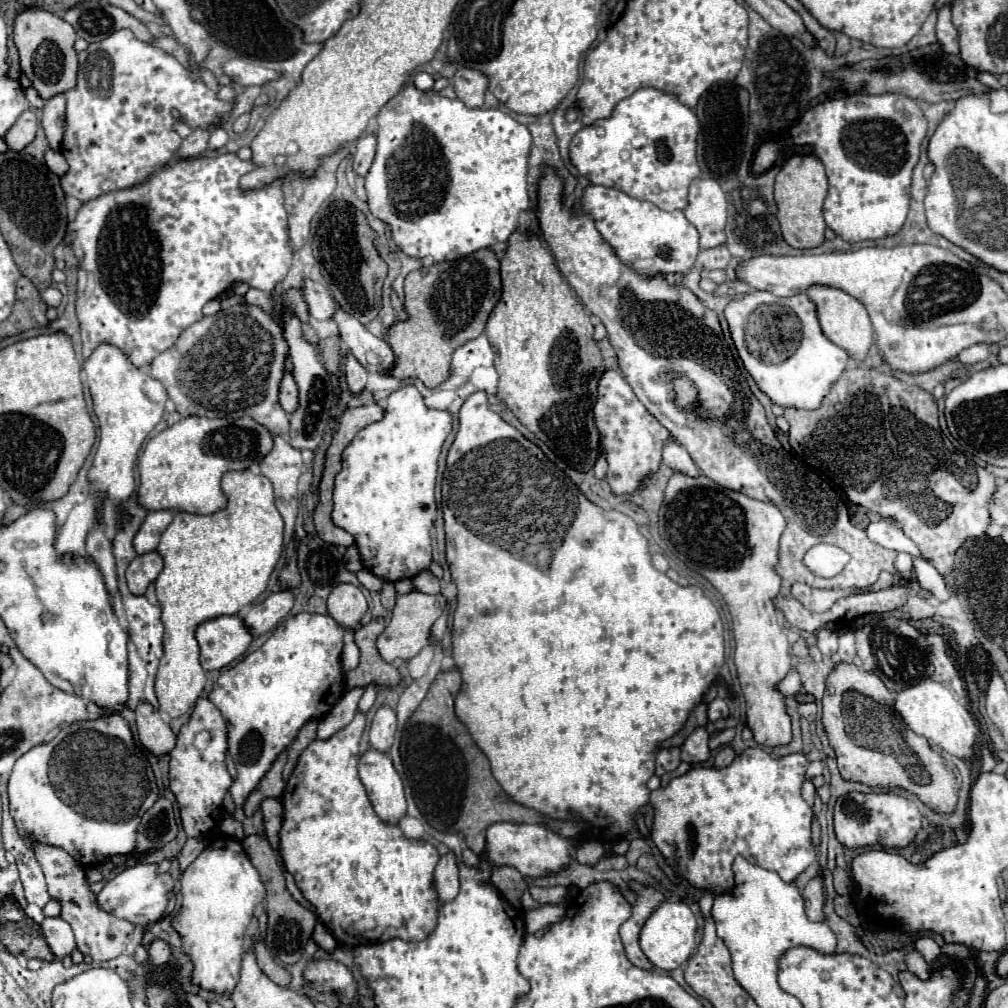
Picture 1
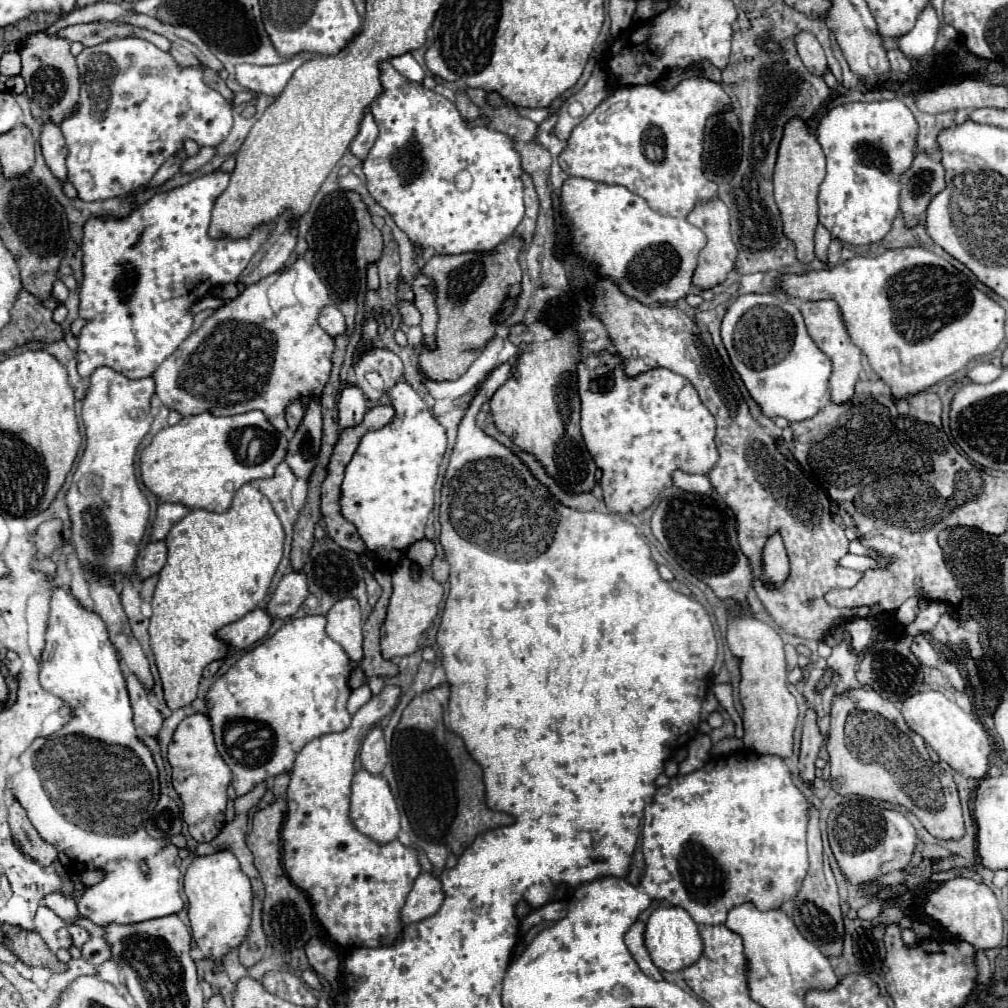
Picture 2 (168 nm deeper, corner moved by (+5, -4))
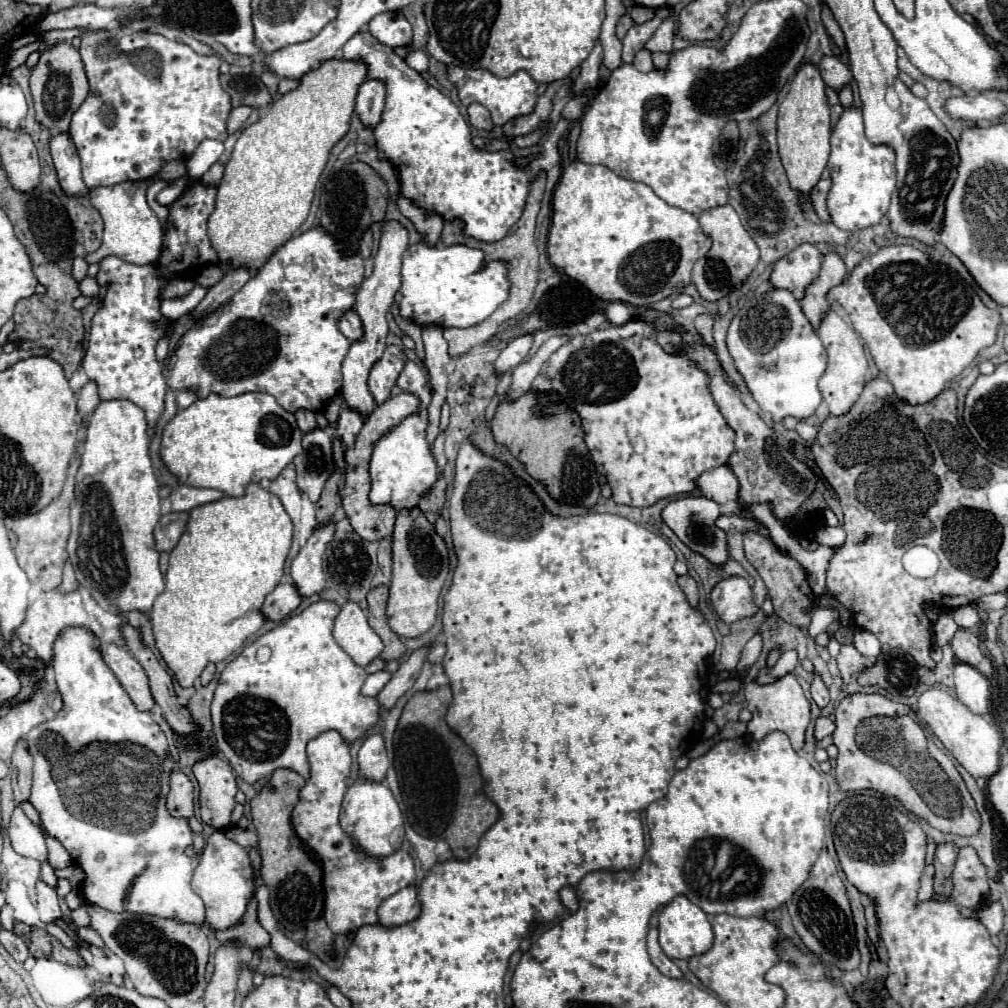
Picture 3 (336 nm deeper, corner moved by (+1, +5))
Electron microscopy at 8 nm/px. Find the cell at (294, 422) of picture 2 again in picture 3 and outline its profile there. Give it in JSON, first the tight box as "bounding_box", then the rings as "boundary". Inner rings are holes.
{"bounding_box":[295,410,317,432],"boundary":[[[297,410],[295,420],[297,420],[297,426],[301,428],[301,432],[309,432],[309,430],[313,430],[317,426],[315,414],[311,410]]]}

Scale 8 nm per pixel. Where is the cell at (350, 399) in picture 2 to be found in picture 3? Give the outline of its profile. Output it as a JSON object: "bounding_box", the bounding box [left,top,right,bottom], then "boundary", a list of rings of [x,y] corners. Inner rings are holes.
{"bounding_box":[337,406,365,448],"boundary":[[[343,406],[341,416],[339,416],[339,422],[337,422],[337,436],[343,440],[343,444],[345,444],[347,448],[353,446],[355,436],[359,434],[363,422],[365,422],[365,418],[363,418],[361,412]]]}

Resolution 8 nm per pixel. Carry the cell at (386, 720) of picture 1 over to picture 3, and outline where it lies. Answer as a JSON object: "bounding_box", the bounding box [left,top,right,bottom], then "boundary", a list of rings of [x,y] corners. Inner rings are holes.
{"bounding_box":[357,734,392,780],"boundary":[[[371,734],[365,738],[365,742],[357,754],[357,762],[359,762],[359,772],[363,778],[371,778],[371,780],[385,778],[385,772],[392,763],[389,763],[385,740],[381,734]]]}

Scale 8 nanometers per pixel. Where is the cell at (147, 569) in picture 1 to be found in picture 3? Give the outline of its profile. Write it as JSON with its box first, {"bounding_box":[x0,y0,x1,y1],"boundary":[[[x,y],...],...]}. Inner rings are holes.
{"bounding_box":[155,512,189,552],"boundary":[[[171,512],[161,516],[155,526],[155,548],[159,552],[171,552],[179,542],[189,514],[187,512]]]}

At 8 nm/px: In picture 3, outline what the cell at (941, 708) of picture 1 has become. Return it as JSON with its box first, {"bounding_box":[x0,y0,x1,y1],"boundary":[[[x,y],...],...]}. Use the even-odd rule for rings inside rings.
{"bounding_box":[917,688,1003,778],"boundary":[[[929,688],[919,696],[917,716],[925,726],[943,742],[943,746],[955,756],[955,760],[973,776],[973,778],[989,778],[999,768],[999,750],[1003,744],[1001,730],[991,724],[985,716],[971,712],[955,694],[943,688]]]}

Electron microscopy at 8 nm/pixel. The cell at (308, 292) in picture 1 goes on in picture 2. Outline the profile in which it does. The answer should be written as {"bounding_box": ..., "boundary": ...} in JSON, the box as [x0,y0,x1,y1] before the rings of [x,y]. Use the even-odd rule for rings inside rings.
{"bounding_box":[319,305,347,337],"boundary":[[[327,305],[321,315],[319,315],[319,325],[331,335],[331,337],[337,337],[337,335],[345,335],[347,333],[347,325],[345,325],[345,317],[343,313],[335,307],[335,305]]]}

